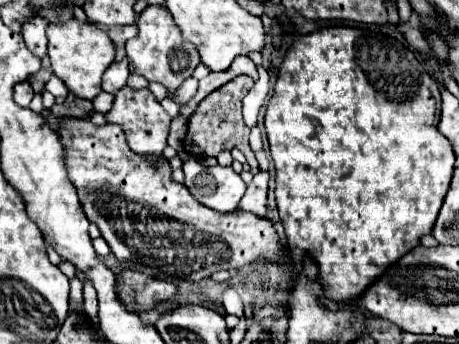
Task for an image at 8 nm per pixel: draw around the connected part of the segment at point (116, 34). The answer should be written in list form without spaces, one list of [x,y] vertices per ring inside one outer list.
[[[107,27],[105,31],[117,49],[115,61],[121,61],[125,57],[125,43],[137,35],[137,27]]]

